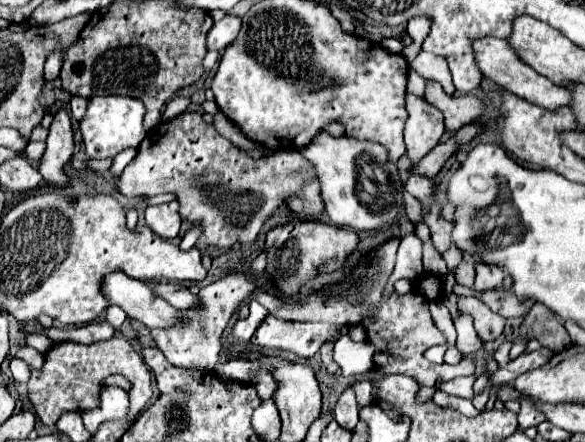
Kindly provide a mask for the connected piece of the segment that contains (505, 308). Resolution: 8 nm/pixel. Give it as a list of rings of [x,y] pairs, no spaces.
[[[456,285],[454,287],[454,293],[456,295],[472,295],[472,297],[478,297],[482,299],[494,313],[502,315],[504,319],[510,319],[510,317],[522,317],[530,311],[530,307],[534,305],[532,299],[528,301],[518,301],[514,297],[514,293],[510,291],[504,291],[502,287],[498,287],[496,291],[484,291],[484,293],[476,293],[474,289],[466,289],[462,285]]]

